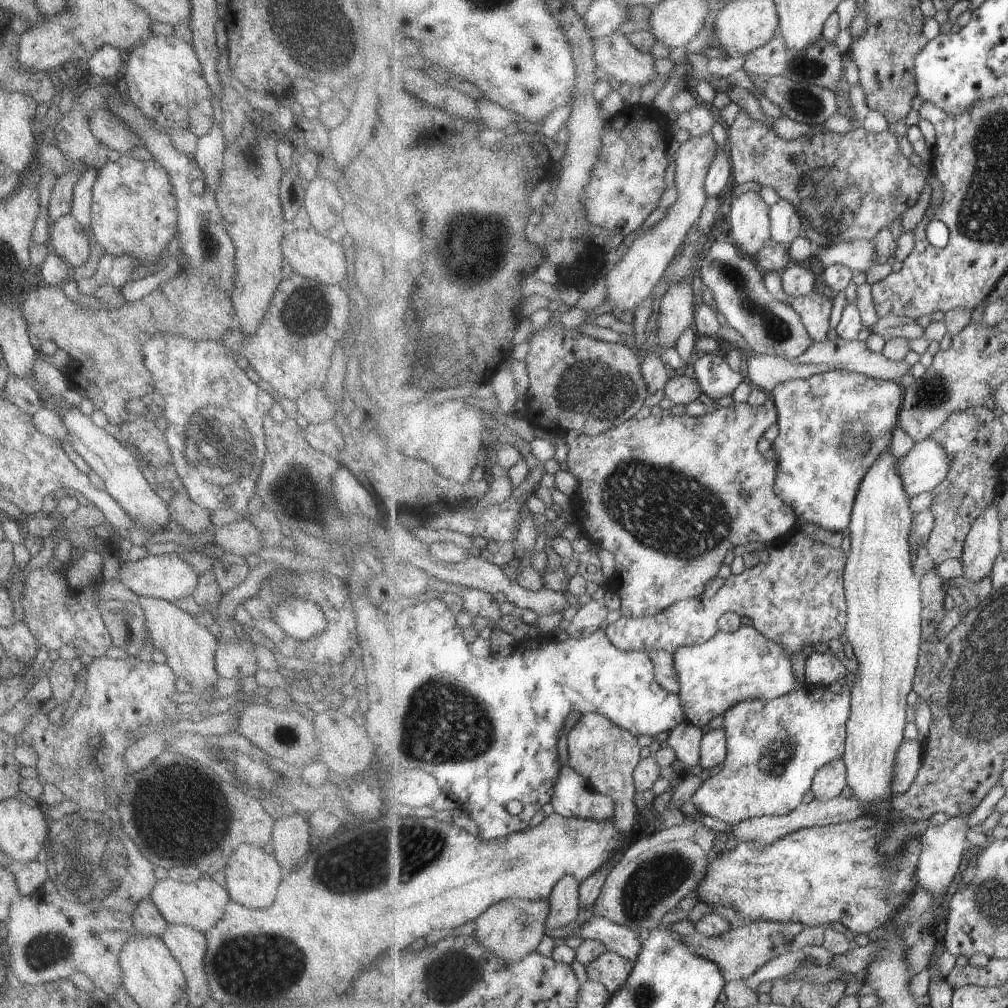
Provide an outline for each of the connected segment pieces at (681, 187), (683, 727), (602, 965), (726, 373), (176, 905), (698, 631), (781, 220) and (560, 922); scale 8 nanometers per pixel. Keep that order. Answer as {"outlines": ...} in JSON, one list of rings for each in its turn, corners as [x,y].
{"outlines":[[[[711,134],[702,137],[690,137],[676,154],[675,186],[676,201],[669,206],[664,217],[648,231],[637,236],[623,258],[603,277],[607,297],[613,305],[613,316],[623,310],[634,310],[647,299],[653,299],[654,290],[662,281],[668,266],[674,261],[679,246],[687,238],[688,232],[695,226],[705,208],[708,194],[706,180],[711,163],[715,160],[718,151],[717,142]]],[[[685,720],[668,732],[667,745],[674,750],[686,768],[700,764],[701,743],[705,733],[702,728]]],[[[608,950],[599,958],[594,959],[587,966],[586,971],[589,980],[604,984],[607,990],[614,995],[625,986],[634,968],[635,962]]],[[[697,354],[693,367],[702,392],[713,400],[733,394],[741,382],[747,381],[746,372],[732,370],[724,356]]],[[[208,876],[199,877],[188,883],[180,883],[169,877],[157,879],[148,897],[167,924],[187,925],[202,933],[213,928],[215,923],[219,922],[226,904],[230,901],[226,890]]],[[[791,530],[786,537],[769,546],[769,561],[766,565],[755,565],[745,569],[740,575],[731,574],[725,586],[712,597],[705,596],[687,599],[668,606],[656,615],[646,617],[622,616],[606,628],[607,636],[619,650],[625,652],[649,652],[655,649],[678,651],[684,646],[705,644],[716,635],[718,620],[728,612],[747,616],[753,626],[768,639],[784,648],[786,654],[793,658],[795,654],[807,654],[812,646],[819,642],[831,642],[846,634],[848,623],[848,602],[844,586],[844,570],[849,552],[818,543],[804,532]]],[[[780,198],[770,208],[773,243],[789,246],[801,236],[802,218],[798,208],[786,198]]],[[[567,875],[555,885],[554,892],[548,900],[550,913],[546,922],[547,931],[565,928],[567,924],[579,918],[580,884],[573,875]]]]}

